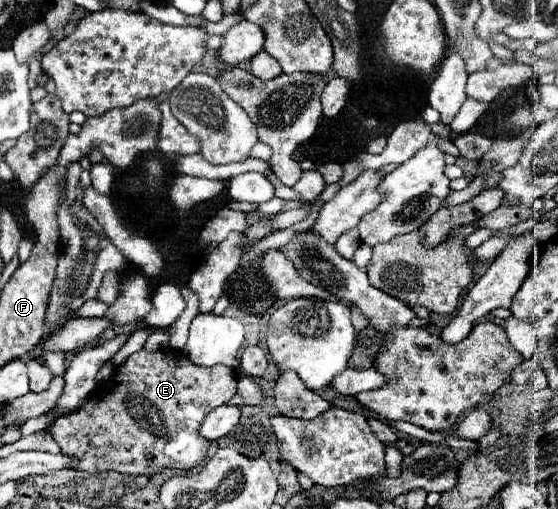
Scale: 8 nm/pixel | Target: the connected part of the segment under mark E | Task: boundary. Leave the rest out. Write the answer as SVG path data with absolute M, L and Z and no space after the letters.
M169 347L157 351L141 349L133 353L107 383L99 385L93 391L93 397L81 409L59 417L51 427L51 435L59 443L61 453L71 457L71 469L81 469L91 475L117 471L133 477L151 477L165 469L193 469L209 451L209 439L199 433L205 415L215 407L229 403L235 393L237 375L225 365L201 367L191 363L183 351Z

